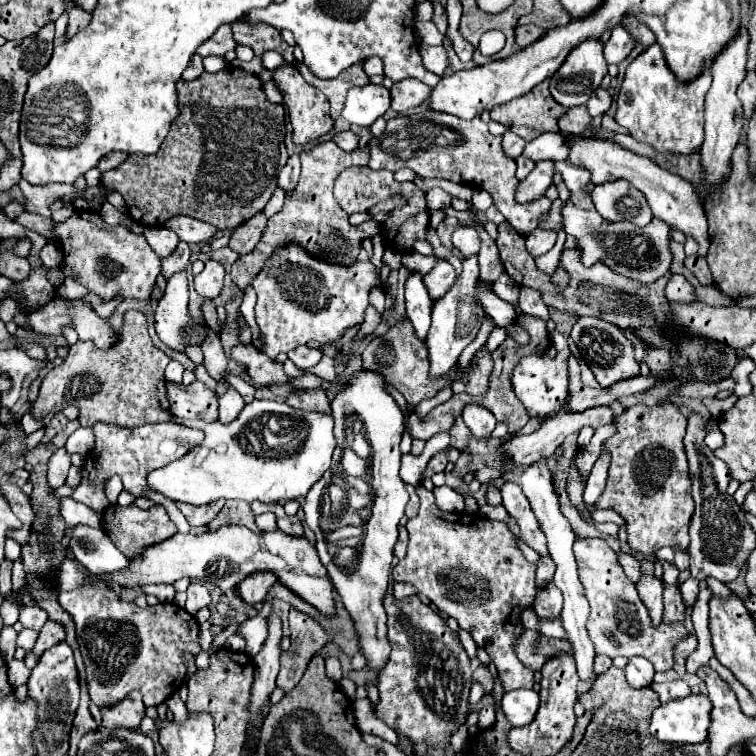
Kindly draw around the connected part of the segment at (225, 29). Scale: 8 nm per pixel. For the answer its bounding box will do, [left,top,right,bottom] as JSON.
[196,24,236,58]

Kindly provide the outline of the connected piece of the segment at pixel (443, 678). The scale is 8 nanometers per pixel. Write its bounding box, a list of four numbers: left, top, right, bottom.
[378,596,470,750]

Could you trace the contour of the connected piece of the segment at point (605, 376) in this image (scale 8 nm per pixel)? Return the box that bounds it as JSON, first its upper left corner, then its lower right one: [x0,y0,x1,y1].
[570,316,640,388]

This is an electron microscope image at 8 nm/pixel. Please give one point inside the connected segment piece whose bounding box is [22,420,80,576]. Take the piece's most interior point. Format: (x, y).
(44, 550)

